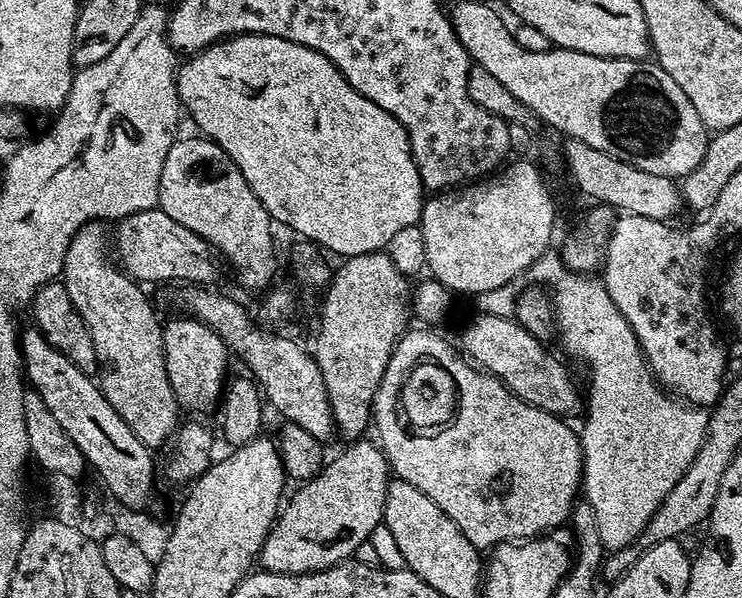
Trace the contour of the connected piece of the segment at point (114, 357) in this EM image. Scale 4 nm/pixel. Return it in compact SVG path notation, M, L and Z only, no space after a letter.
M93 222L84 224L74 234L66 250L62 283L66 294L70 294L72 310L79 314L82 322L86 322L86 330L90 330L96 355L98 383L106 402L110 402L110 406L118 410L122 422L126 422L126 426L134 430L134 438L141 440L149 450L157 450L156 448L162 447L163 444L165 447L171 441L178 427L178 405L174 398L174 390L170 386L170 378L166 374L164 361L162 320L156 317L147 294L143 292L145 289L127 272L114 266L110 256L108 261L108 256L104 253L104 228L103 223Z

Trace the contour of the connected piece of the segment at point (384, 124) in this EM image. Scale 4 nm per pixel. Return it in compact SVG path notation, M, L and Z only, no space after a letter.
M248 32L245 36L230 36L211 44L209 48L203 48L200 52L189 55L185 60L188 61L185 64L183 61L176 73L176 94L180 98L183 111L187 115L189 112L193 122L201 128L197 129L207 139L215 142L232 159L234 166L238 166L242 178L246 178L250 190L254 190L258 202L262 202L262 206L277 225L285 224L290 231L304 236L300 238L321 249L324 247L326 251L340 256L339 258L384 250L390 238L393 238L398 230L405 229L406 226L419 225L420 212L426 201L426 189L420 180L418 166L412 157L410 138L402 122L386 114L382 106L374 106L370 98L358 94L358 90L354 90L354 86L346 82L346 78L337 70L334 62L330 62L330 58L318 54L318 50L307 48L298 42L290 42L286 38L255 36Z

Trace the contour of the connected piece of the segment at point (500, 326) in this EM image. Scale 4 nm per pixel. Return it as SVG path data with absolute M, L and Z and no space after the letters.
M480 315L474 317L460 332L461 345L459 344L459 347L462 349L463 355L473 364L489 372L490 375L498 377L519 400L525 400L527 404L532 404L535 408L546 410L551 416L571 417L571 412L579 404L581 407L582 392L581 389L580 392L576 389L576 384L572 381L567 366L547 348L549 345L545 341L539 340L534 334L530 334L530 330L526 330L515 318Z

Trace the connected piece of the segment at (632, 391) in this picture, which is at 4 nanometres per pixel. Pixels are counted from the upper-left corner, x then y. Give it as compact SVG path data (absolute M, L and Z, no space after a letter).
M552 250L533 262L530 275L537 285L552 288L550 303L561 346L592 371L588 392L586 388L588 417L579 433L584 451L582 492L594 510L598 536L613 552L639 539L657 506L694 462L708 433L708 412L661 387L640 353L630 322L599 279L571 271Z

